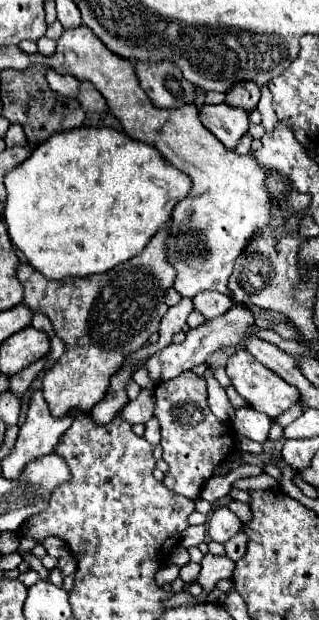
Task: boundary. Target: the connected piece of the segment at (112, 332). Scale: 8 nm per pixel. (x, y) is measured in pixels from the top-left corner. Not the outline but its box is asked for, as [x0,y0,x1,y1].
[17,230,177,416]

